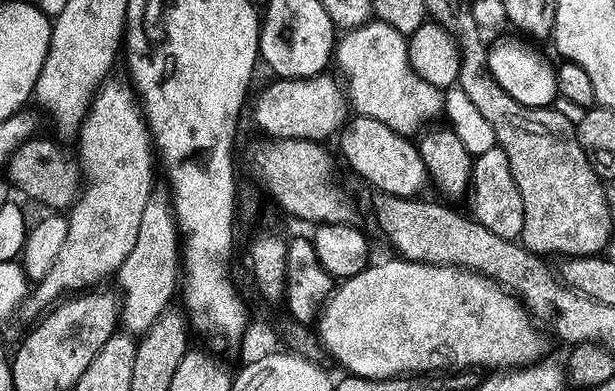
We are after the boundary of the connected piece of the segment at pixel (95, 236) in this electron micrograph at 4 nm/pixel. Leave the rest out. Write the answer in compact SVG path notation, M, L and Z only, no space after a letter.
M107 80L95 91L77 135L78 142L77 160L86 186L68 211L67 236L51 270L34 285L24 301L23 310L34 316L69 293L104 283L101 281L118 271L136 243L141 216L155 187L154 139L130 81Z

